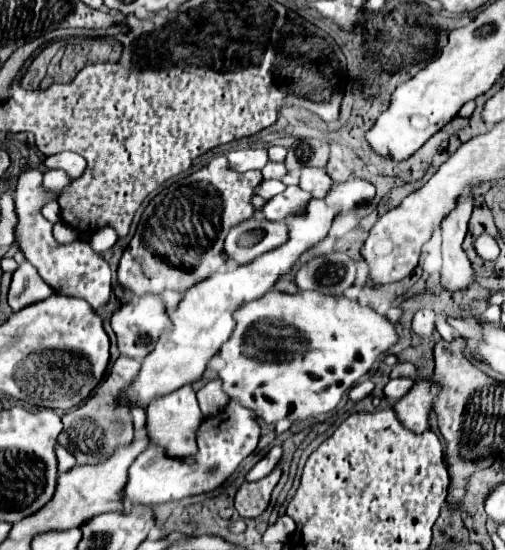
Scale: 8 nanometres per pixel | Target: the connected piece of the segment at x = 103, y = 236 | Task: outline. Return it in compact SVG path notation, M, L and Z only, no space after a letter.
M102 228L102 230L98 230L98 232L92 234L90 246L92 246L94 252L96 252L96 250L98 250L98 252L104 252L104 250L112 248L112 246L116 244L116 240L118 240L118 234L114 234L114 230Z

